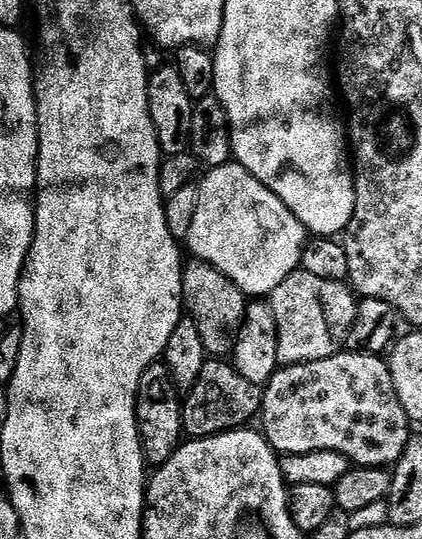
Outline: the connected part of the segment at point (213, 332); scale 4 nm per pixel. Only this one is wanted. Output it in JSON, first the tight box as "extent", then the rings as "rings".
{"extent":[182,259,248,358],"rings":[[[193,259],[184,268],[182,304],[188,316],[197,322],[206,354],[212,358],[226,358],[237,344],[237,334],[245,322],[248,298],[221,270],[215,269],[210,263]]]}

